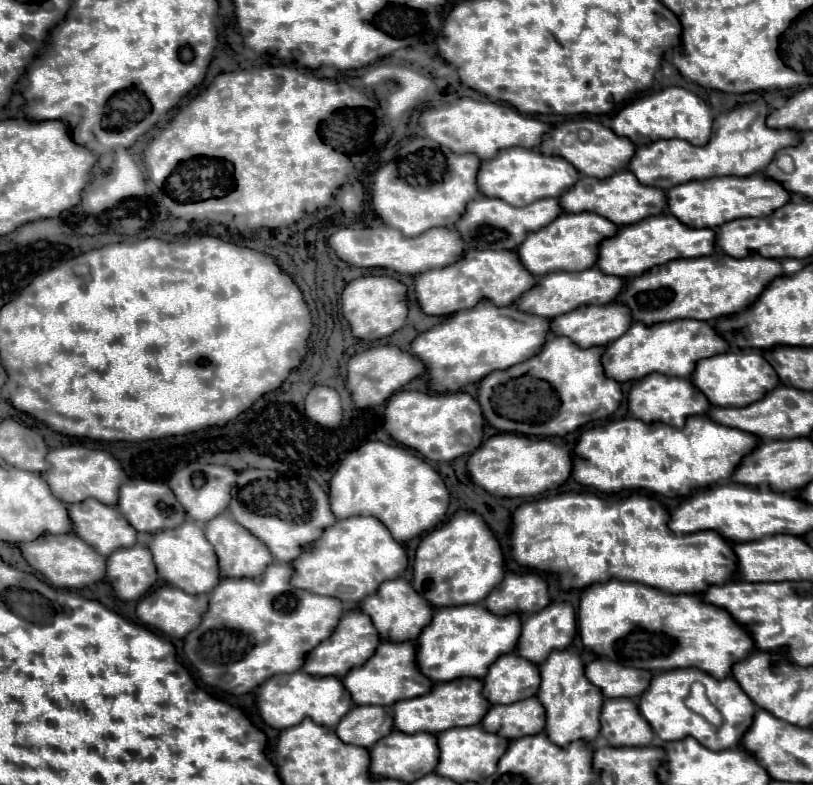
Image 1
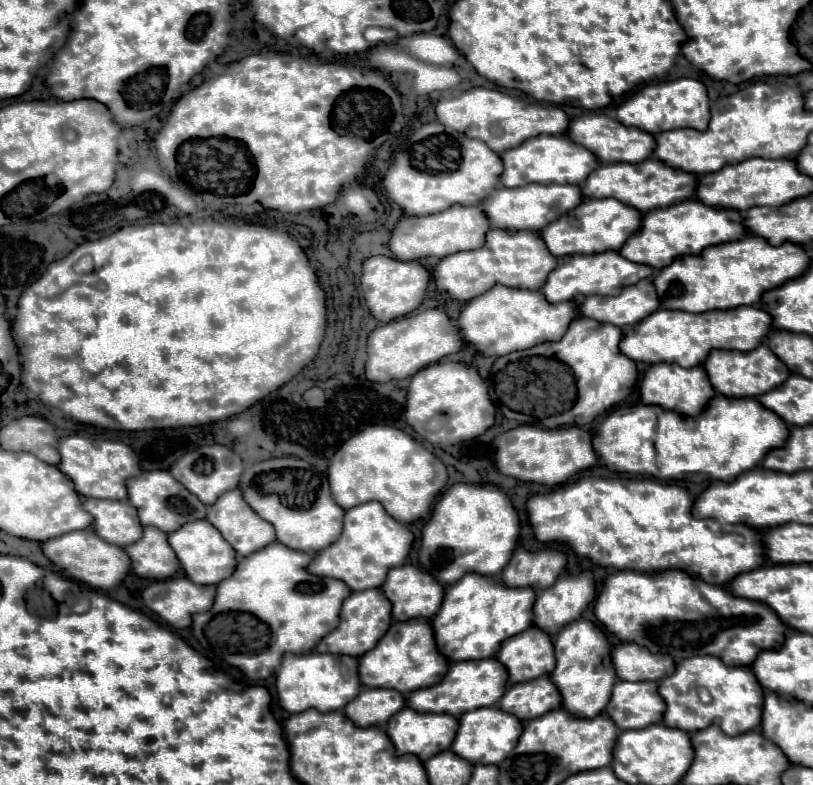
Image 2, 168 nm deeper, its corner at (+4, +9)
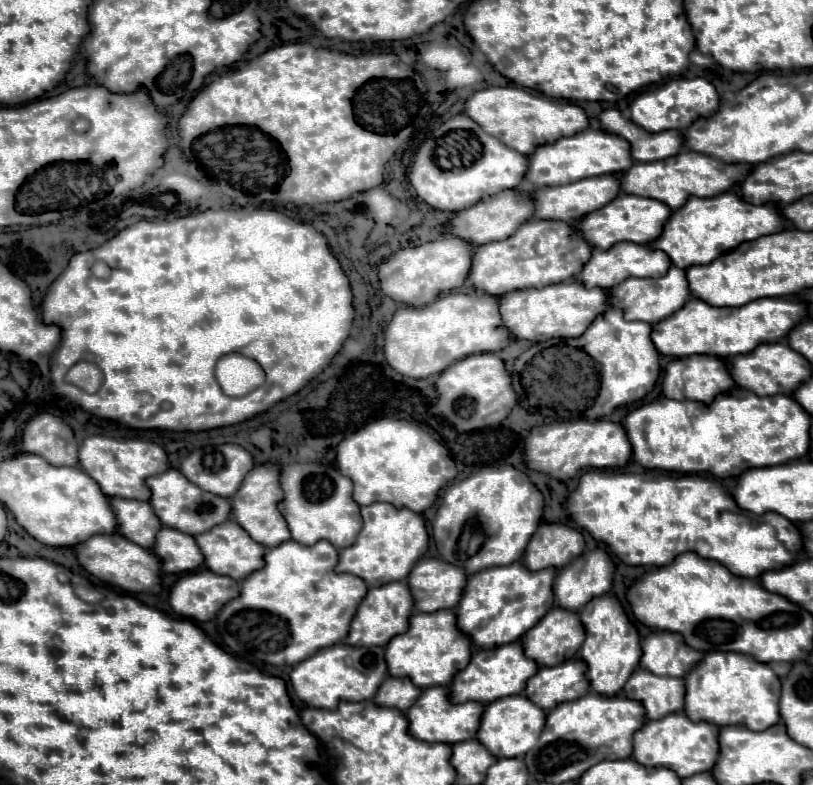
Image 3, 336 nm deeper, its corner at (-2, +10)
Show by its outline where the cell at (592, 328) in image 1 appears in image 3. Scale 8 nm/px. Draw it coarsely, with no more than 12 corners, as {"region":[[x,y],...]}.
{"region":[[686,270],[610,290],[626,320],[656,324],[690,296]]}

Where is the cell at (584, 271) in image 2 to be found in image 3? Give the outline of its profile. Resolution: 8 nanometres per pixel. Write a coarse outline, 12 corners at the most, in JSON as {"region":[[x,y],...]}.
{"region":[[634,242],[594,248],[578,280],[612,288],[660,278],[670,258]]}

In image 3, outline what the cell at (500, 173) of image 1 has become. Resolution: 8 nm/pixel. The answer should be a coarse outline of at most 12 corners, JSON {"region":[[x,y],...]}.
{"region":[[588,128],[536,148],[536,188],[626,172],[628,140]]}

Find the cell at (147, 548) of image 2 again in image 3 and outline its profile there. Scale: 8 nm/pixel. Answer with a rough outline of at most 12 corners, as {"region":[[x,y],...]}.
{"region":[[162,528],[152,550],[168,574],[204,564],[194,536]]}

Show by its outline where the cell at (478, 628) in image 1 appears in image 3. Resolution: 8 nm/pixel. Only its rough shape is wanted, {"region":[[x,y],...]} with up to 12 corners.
{"region":[[554,568],[472,574],[458,628],[480,648],[520,640],[554,606]]}

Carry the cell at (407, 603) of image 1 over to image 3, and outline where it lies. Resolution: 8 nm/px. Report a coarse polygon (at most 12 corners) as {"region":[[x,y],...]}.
{"region":[[422,558],[408,576],[420,612],[450,610],[468,574]]}

